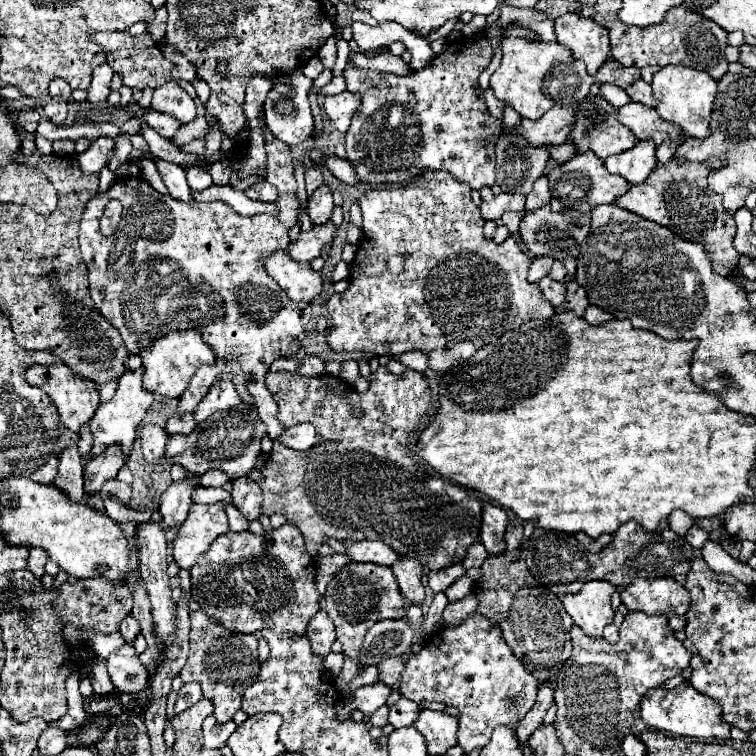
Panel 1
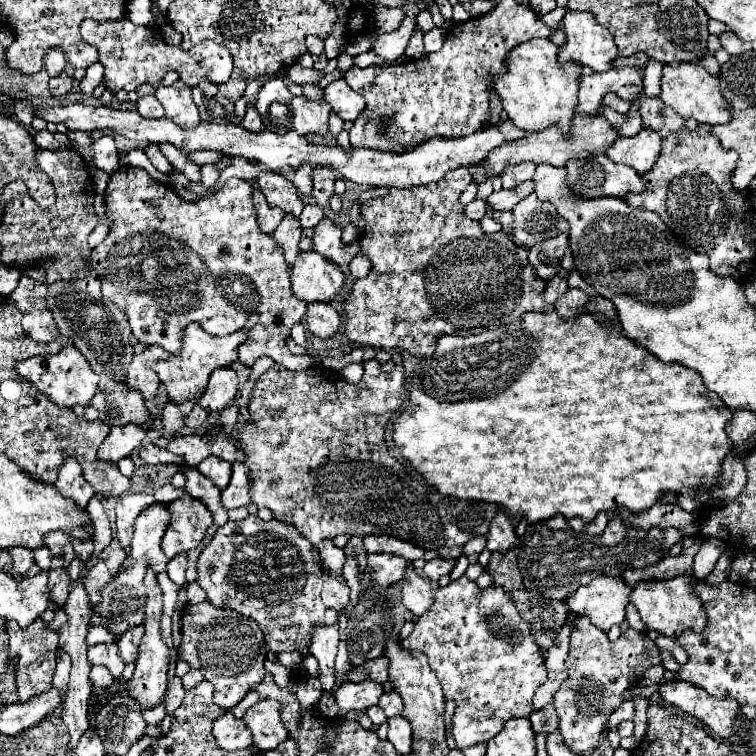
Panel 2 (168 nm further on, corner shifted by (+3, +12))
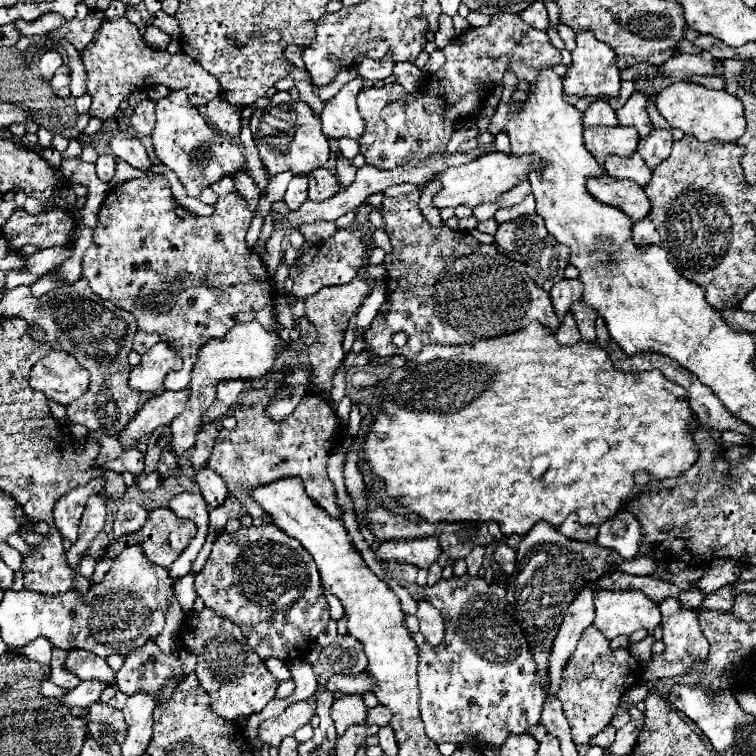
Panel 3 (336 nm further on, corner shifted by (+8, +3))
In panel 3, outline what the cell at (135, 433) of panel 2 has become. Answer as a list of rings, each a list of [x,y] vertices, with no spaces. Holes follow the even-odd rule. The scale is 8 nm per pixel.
[[[162,391],[160,395],[148,399],[136,417],[126,425],[126,429],[118,435],[122,447],[136,447],[136,443],[152,433],[160,425],[170,425],[176,415],[184,411],[188,401],[188,391]]]

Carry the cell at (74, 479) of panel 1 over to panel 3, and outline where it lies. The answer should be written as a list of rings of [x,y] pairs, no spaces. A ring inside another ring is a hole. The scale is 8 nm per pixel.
[[[99,477],[90,481],[86,486],[78,486],[72,491],[68,491],[66,495],[62,495],[56,501],[54,525],[60,529],[62,537],[70,539],[72,543],[76,541],[78,525],[80,525],[80,517],[82,517],[82,511],[86,507],[86,501],[88,501],[90,495],[103,489],[104,478]]]

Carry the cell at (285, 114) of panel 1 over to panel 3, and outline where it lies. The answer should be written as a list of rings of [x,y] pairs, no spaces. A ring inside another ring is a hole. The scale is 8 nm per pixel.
[[[276,91],[270,97],[268,107],[260,109],[252,115],[250,125],[252,125],[250,129],[254,135],[256,147],[260,151],[262,163],[268,173],[292,171],[292,173],[308,175],[330,159],[328,137],[320,129],[318,115],[312,113],[308,109],[308,105],[304,105],[304,101],[292,101],[290,93],[286,93],[286,91]],[[278,109],[282,109],[282,111],[278,111]]]

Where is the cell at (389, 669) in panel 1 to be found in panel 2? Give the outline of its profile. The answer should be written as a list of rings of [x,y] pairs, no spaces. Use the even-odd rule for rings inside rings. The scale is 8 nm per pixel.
[[[379,656],[377,660],[367,660],[361,666],[355,666],[349,674],[351,682],[365,682],[365,680],[373,680],[373,682],[387,682],[387,666],[389,660],[385,660],[385,656]]]

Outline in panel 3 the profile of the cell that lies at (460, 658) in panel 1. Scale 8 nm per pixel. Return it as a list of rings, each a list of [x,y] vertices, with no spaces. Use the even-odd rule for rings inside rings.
[[[462,575],[440,579],[434,587],[426,587],[430,601],[446,619],[444,641],[436,647],[424,643],[420,649],[418,683],[420,683],[420,713],[426,725],[426,735],[436,741],[470,743],[470,745],[502,745],[508,733],[526,733],[542,715],[544,689],[530,645],[516,623],[506,601],[506,589],[500,583],[486,583],[482,577]]]

